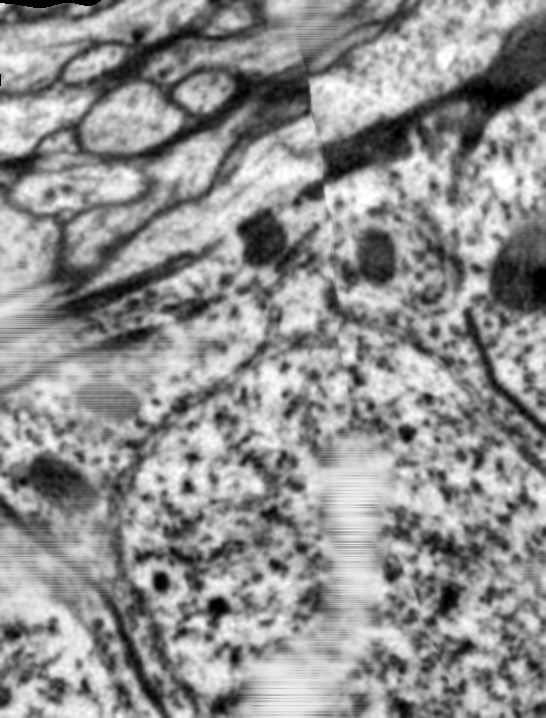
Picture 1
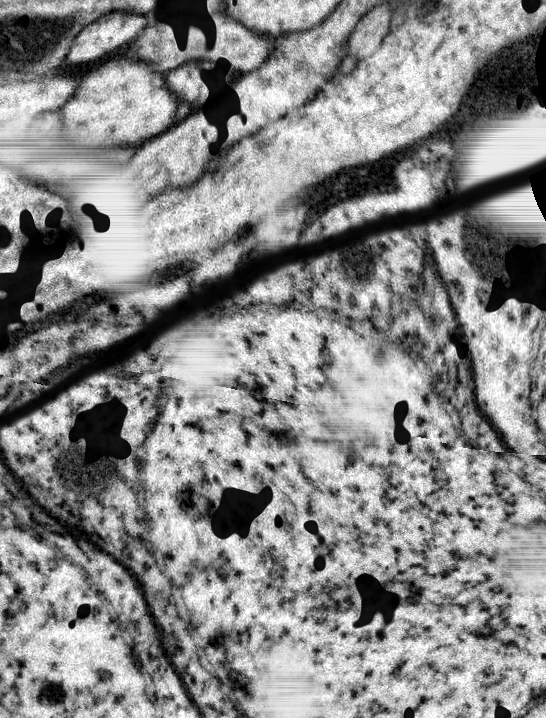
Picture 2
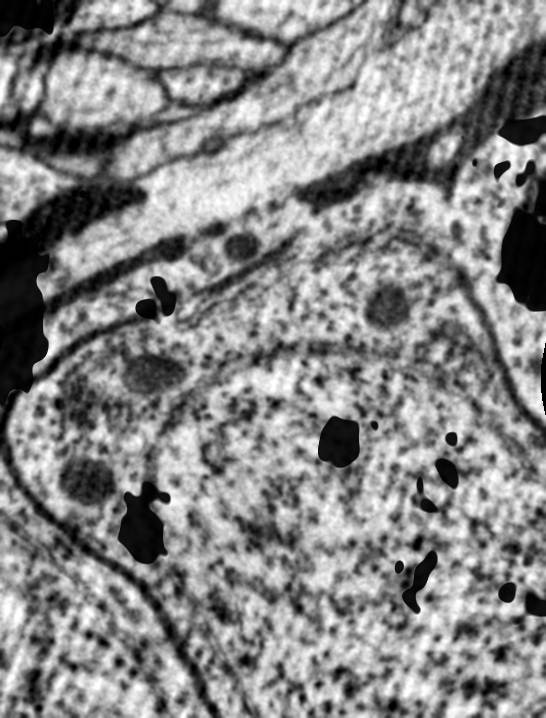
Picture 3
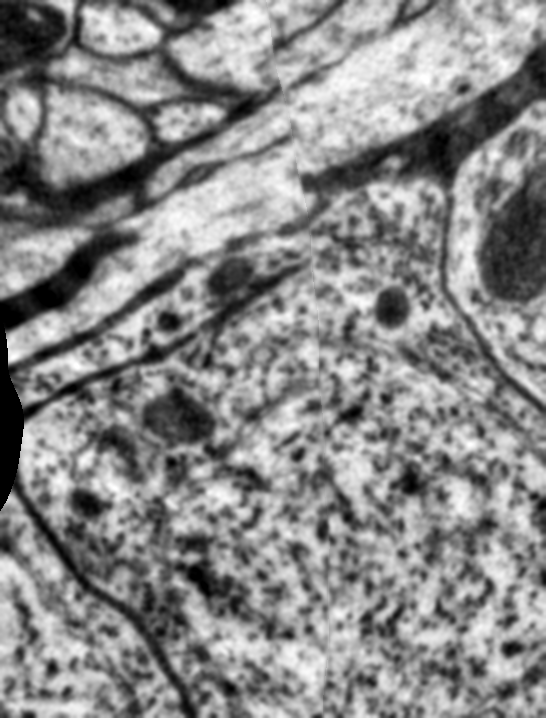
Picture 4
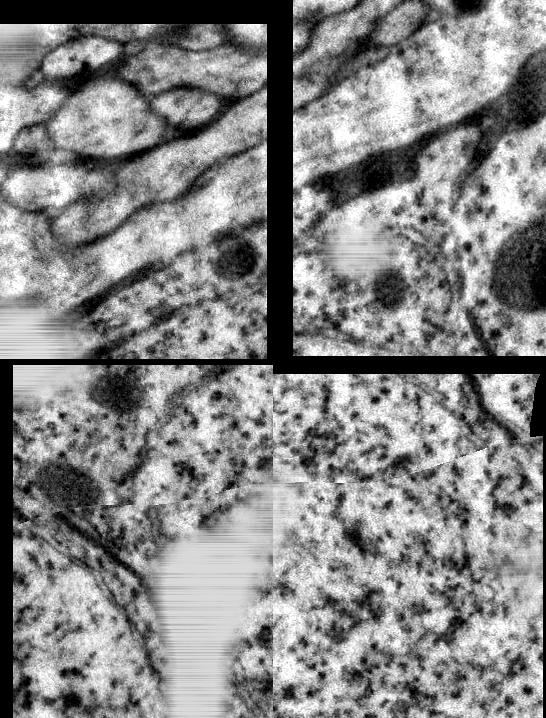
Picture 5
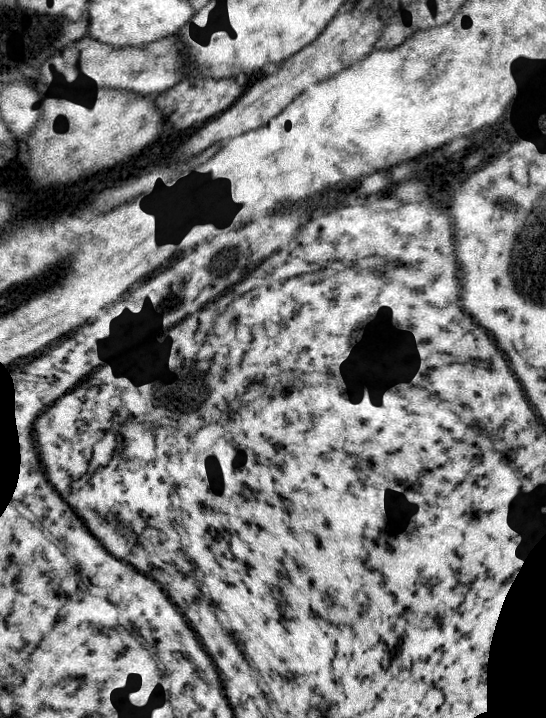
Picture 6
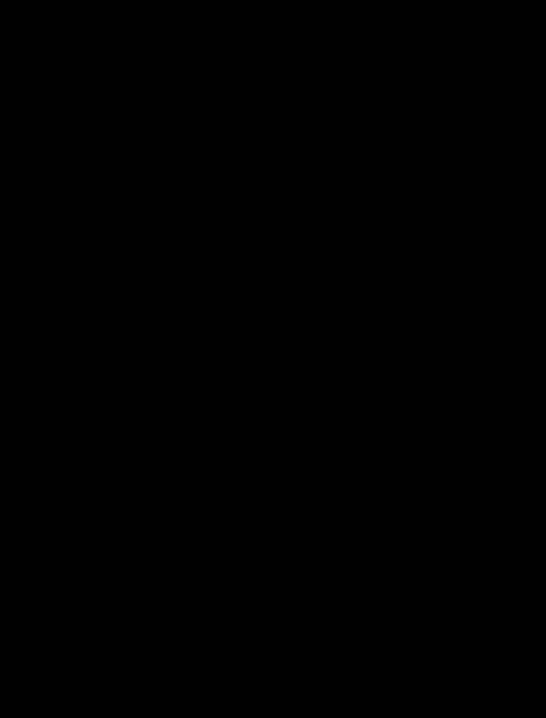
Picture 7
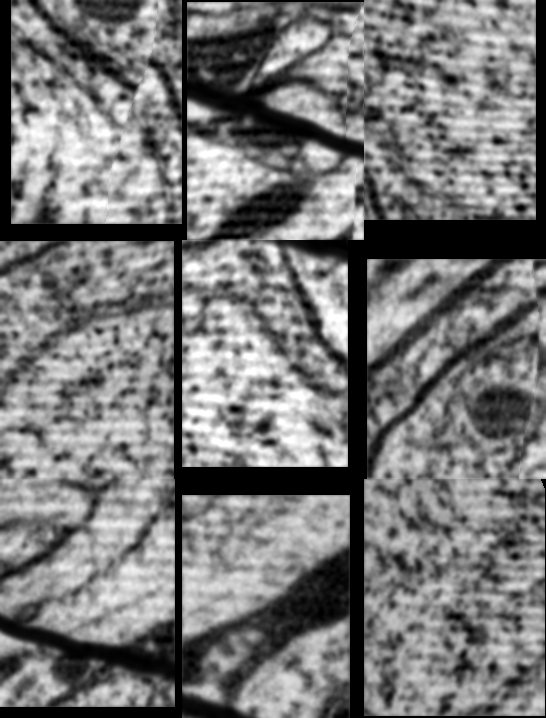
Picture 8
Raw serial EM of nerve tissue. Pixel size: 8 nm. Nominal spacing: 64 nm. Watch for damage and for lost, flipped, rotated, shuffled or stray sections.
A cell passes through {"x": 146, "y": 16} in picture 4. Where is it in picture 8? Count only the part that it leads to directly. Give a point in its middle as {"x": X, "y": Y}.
{"x": 298, "y": 40}

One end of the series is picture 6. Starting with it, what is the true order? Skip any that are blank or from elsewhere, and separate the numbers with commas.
6, 4, 3, 8, 2, 5, 1

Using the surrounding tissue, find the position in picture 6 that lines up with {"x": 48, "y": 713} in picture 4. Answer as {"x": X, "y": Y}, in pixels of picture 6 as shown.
{"x": 65, "y": 674}

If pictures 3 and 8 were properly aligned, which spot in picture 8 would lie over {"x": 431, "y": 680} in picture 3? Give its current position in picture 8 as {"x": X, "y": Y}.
{"x": 414, "y": 657}

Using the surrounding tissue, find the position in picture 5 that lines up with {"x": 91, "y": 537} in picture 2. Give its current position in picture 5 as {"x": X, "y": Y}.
{"x": 109, "y": 548}

